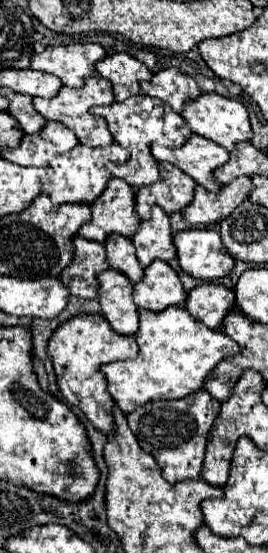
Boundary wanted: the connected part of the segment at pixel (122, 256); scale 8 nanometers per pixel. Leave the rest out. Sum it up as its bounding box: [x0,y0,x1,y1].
[104,234,144,282]

